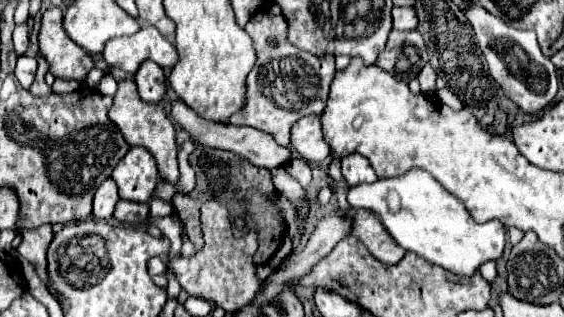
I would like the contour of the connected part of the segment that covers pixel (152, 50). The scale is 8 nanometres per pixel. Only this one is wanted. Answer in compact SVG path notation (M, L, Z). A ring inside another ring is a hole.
M145 26L133 36L109 40L103 58L109 66L135 74L145 60L153 60L161 68L173 68L177 64L177 50L157 28Z

